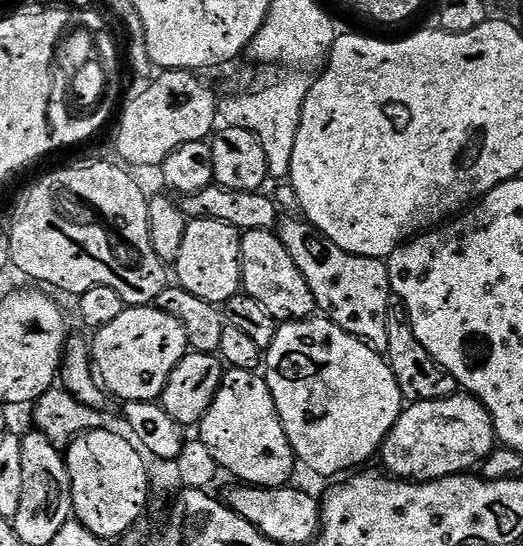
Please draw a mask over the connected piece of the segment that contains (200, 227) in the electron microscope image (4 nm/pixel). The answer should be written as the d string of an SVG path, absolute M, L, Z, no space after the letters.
M193 219L186 225L186 237L182 237L182 250L174 264L174 279L179 286L186 289L186 293L194 293L194 297L202 297L202 301L223 305L230 301L230 297L241 294L242 265L240 264L241 232L228 223L213 219Z

